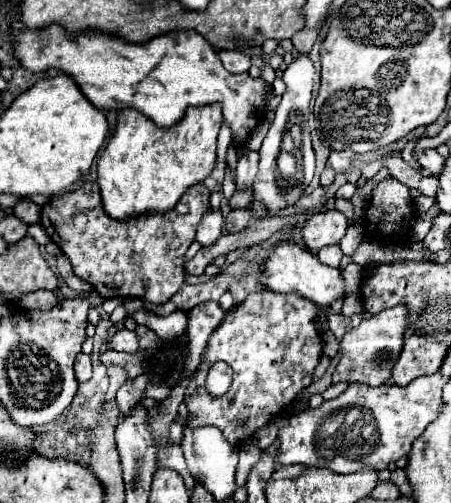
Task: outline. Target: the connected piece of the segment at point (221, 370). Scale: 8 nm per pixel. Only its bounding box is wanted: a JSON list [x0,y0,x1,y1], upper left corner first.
[207,362,231,396]

